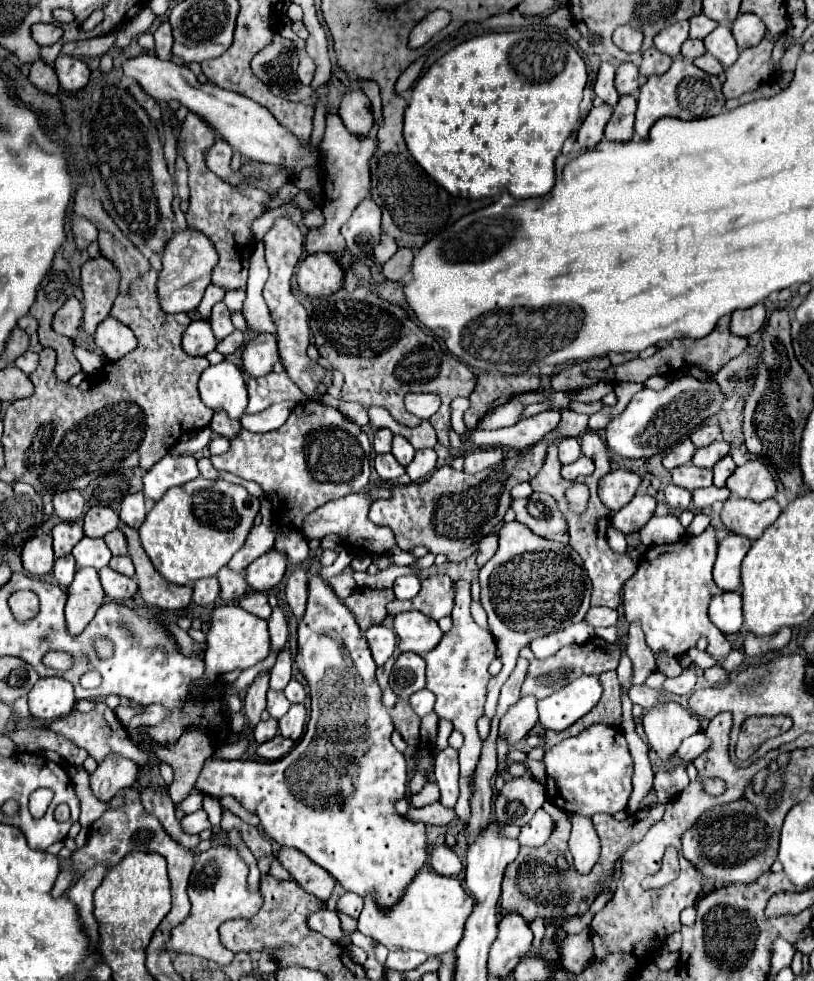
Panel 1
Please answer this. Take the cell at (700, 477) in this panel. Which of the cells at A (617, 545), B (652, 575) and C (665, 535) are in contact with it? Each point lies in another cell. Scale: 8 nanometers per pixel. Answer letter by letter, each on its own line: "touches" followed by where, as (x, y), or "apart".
A: apart
B: apart
C: apart

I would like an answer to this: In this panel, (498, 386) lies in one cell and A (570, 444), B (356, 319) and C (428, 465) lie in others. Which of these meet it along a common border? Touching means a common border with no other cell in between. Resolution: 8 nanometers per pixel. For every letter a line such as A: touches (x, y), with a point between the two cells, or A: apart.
A: apart
B: touches (474, 385)
C: apart

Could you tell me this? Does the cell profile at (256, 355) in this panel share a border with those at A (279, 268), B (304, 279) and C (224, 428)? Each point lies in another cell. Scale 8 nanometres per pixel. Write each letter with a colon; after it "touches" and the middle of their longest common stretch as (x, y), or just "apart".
A: touches (278, 347)
B: apart
C: apart

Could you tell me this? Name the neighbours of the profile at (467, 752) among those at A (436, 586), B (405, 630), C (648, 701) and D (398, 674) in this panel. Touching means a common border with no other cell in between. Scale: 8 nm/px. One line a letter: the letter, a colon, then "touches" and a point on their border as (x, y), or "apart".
A: touches (453, 599)
B: touches (434, 647)
C: apart
D: touches (425, 672)

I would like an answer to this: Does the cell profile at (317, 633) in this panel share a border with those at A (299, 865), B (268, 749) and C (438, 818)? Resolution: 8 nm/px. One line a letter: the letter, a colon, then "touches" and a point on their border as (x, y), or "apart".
A: touches (312, 861)
B: touches (278, 759)
C: touches (414, 821)

